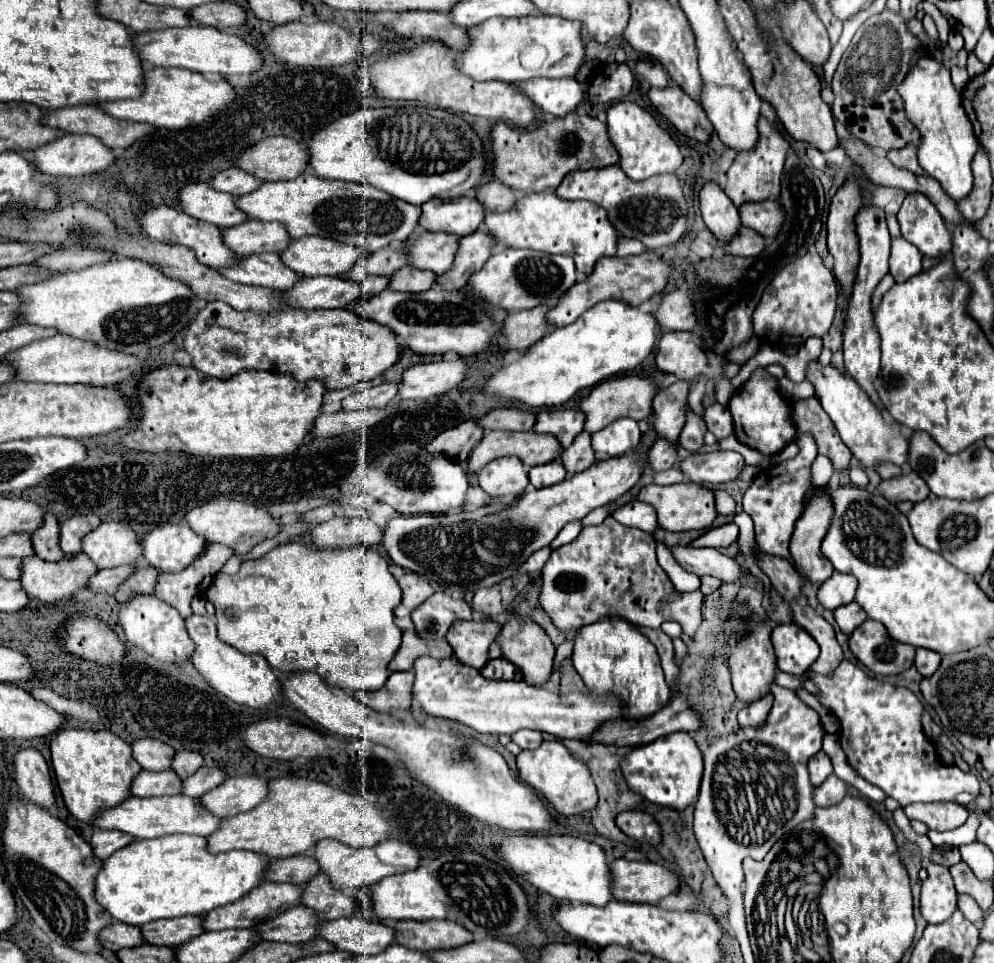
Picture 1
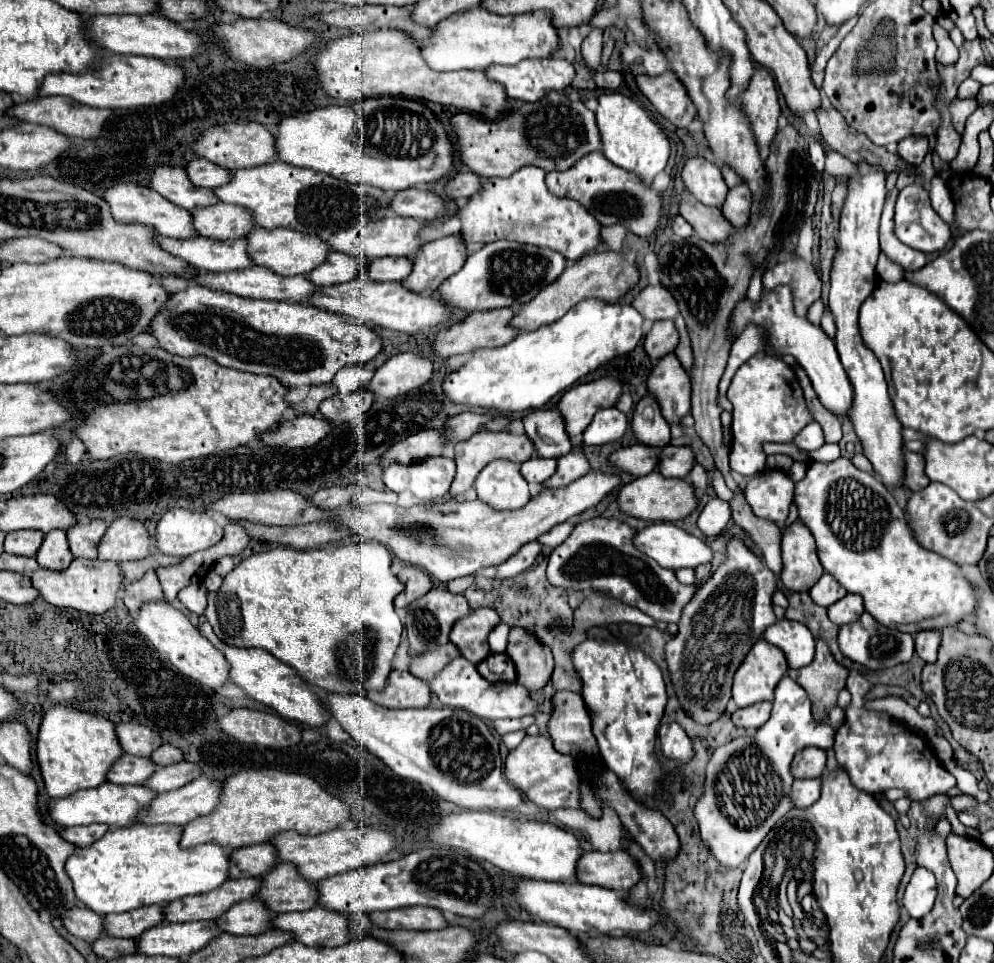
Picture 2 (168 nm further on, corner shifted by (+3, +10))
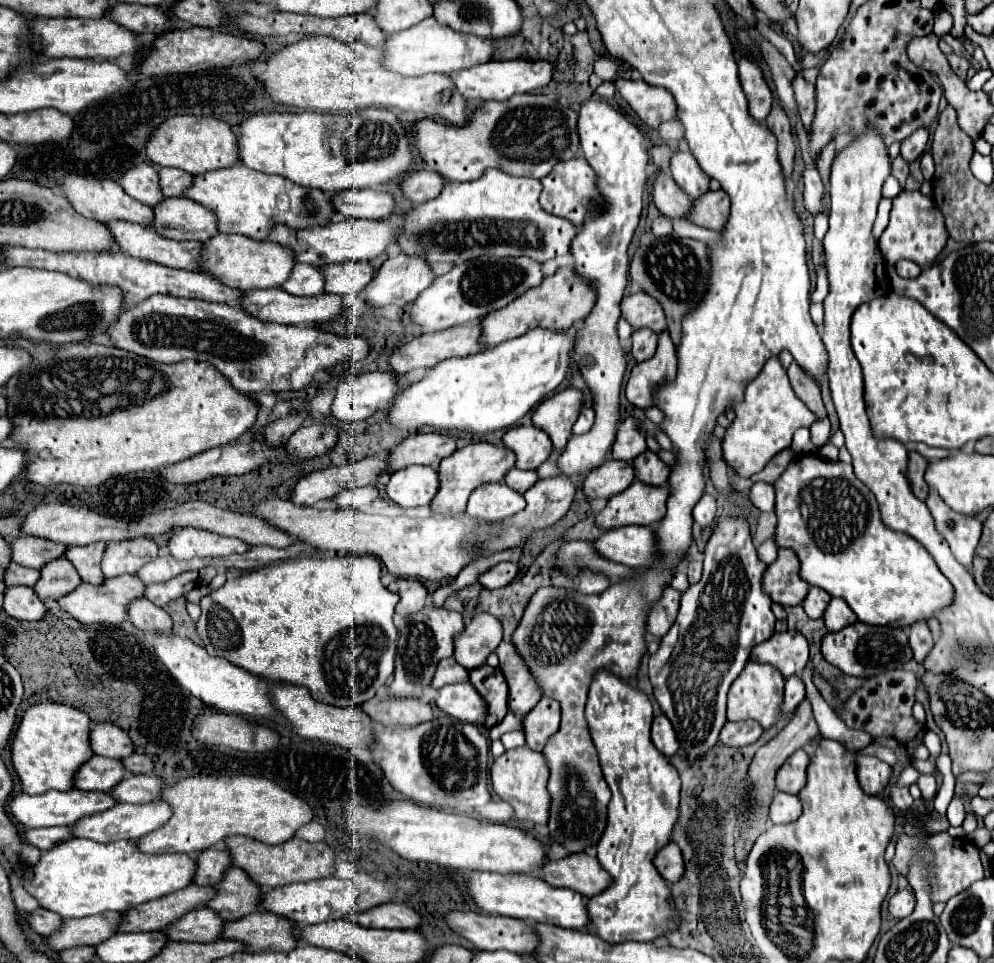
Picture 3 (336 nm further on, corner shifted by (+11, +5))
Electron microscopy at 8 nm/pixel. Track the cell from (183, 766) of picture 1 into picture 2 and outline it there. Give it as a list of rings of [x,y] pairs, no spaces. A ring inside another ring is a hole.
[[[163,744],[163,746],[159,746],[159,748],[151,754],[151,760],[153,760],[157,766],[169,766],[169,764],[181,762],[181,760],[183,760],[183,754],[181,754],[181,750],[175,750],[175,746]]]

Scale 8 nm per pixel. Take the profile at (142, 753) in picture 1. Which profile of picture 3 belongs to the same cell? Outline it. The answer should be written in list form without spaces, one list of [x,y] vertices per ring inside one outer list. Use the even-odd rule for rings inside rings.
[[[99,723],[91,729],[91,747],[95,755],[125,759],[135,753],[131,737],[113,723]]]

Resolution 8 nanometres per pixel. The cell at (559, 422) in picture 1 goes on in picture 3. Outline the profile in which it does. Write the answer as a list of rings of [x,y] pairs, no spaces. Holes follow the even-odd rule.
[[[535,425],[511,427],[503,435],[503,443],[515,451],[517,469],[537,469],[549,459],[553,451],[553,443],[549,435]]]

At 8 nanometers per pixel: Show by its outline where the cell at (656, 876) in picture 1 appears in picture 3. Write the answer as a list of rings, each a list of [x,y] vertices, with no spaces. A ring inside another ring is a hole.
[[[573,853],[565,859],[559,859],[559,861],[549,861],[545,863],[543,867],[543,879],[553,885],[553,887],[567,887],[567,889],[573,889],[585,897],[595,897],[597,893],[603,893],[611,883],[613,883],[613,877],[601,867],[601,863],[597,861],[597,857],[589,857],[587,853]]]

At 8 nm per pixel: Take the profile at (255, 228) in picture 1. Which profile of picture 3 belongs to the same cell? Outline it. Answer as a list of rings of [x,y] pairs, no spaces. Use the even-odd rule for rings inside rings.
[[[169,197],[155,207],[155,231],[177,241],[209,241],[217,231],[217,215],[187,197]]]

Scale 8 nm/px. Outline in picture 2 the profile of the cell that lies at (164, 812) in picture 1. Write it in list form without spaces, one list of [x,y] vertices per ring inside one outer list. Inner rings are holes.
[[[103,782],[97,788],[89,790],[77,790],[69,794],[67,798],[51,798],[49,800],[49,816],[57,826],[81,826],[81,824],[93,824],[103,822],[107,826],[131,826],[137,824],[137,812],[143,806],[149,806],[149,802],[155,798],[153,790],[145,790],[145,786],[117,786]]]

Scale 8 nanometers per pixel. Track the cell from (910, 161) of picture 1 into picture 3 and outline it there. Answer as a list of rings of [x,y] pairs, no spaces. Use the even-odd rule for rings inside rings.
[[[919,129],[915,131],[913,135],[909,135],[903,143],[901,143],[901,157],[907,161],[907,163],[913,163],[915,159],[919,159],[925,151],[925,143],[927,143],[927,135],[929,131],[927,129]]]

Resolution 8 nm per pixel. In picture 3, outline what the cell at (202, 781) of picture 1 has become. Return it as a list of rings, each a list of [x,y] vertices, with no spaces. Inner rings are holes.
[[[127,775],[111,793],[119,803],[149,803],[163,793],[163,779],[157,775]]]

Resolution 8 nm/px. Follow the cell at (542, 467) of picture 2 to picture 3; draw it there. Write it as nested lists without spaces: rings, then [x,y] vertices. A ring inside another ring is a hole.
[[[517,467],[505,475],[505,483],[517,493],[525,493],[529,487],[533,487],[533,483],[537,483],[537,479],[539,477],[535,471],[521,471]]]

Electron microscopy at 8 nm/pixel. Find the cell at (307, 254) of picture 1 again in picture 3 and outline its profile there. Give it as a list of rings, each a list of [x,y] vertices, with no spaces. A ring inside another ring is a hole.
[[[219,233],[205,243],[203,251],[205,251],[205,271],[217,275],[217,279],[221,279],[225,285],[241,291],[281,287],[281,283],[289,279],[289,273],[295,267],[293,255],[289,255],[285,247],[269,241],[247,239],[245,235]]]

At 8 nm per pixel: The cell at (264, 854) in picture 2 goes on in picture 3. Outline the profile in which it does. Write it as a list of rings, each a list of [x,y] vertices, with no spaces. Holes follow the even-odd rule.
[[[205,849],[197,855],[195,883],[213,887],[225,877],[225,871],[231,865],[233,863],[229,863],[229,851],[225,851],[225,849]]]

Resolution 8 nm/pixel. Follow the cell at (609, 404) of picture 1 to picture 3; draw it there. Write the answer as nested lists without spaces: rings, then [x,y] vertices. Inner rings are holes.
[[[575,387],[555,393],[545,399],[533,413],[533,425],[549,433],[553,447],[563,449],[571,437],[571,427],[577,421],[583,407],[583,393]]]

